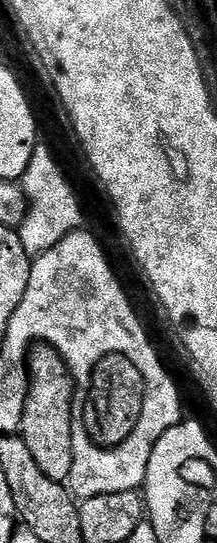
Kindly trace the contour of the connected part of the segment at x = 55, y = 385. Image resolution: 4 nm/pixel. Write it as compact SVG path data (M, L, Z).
M40 342L27 353L27 391L21 411L19 435L31 450L35 466L52 480L68 481L73 465L71 426L73 425L73 379L65 360L50 347Z

